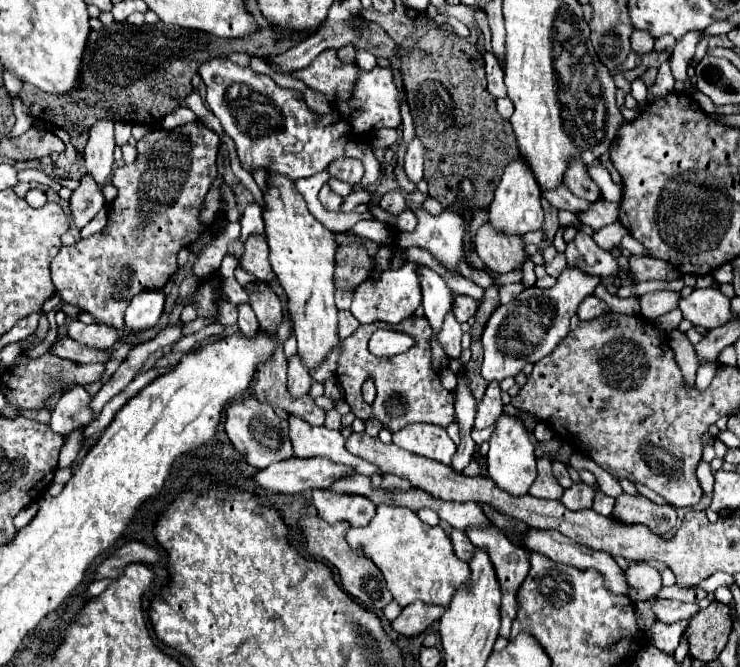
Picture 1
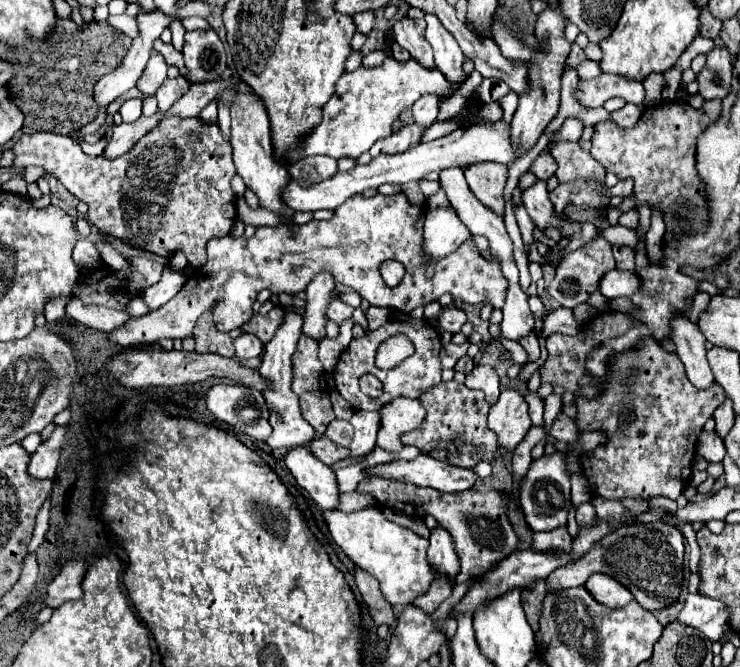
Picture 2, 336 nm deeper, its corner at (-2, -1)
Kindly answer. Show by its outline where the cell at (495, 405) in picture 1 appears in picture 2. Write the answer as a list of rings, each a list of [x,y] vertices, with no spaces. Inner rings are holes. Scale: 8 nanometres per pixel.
[[[476,365],[468,375],[466,375],[466,387],[470,389],[480,389],[486,395],[486,401],[490,405],[496,403],[500,395],[500,383],[498,375],[490,365]]]

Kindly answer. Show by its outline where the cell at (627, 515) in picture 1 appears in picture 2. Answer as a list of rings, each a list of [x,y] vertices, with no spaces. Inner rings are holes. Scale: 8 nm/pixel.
[[[662,521],[620,527],[608,533],[604,539],[596,541],[592,549],[576,563],[568,563],[568,567],[552,571],[552,575],[546,579],[546,591],[580,587],[592,573],[604,573],[628,587],[634,599],[648,611],[666,609],[678,601],[680,587],[684,583],[684,537],[676,527]]]

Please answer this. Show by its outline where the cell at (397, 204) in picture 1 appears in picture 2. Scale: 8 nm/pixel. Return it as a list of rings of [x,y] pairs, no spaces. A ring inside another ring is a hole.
[[[404,193],[396,195],[374,195],[374,197],[364,197],[364,195],[352,195],[352,199],[344,201],[334,211],[334,217],[330,221],[310,221],[306,225],[296,225],[296,231],[288,231],[288,227],[278,225],[278,227],[258,227],[256,235],[246,239],[246,237],[220,237],[220,239],[210,239],[208,241],[208,263],[200,269],[204,273],[190,273],[186,285],[182,291],[176,293],[176,299],[170,299],[164,307],[150,311],[144,317],[130,319],[130,323],[114,329],[108,333],[108,339],[112,343],[118,343],[122,347],[136,347],[142,343],[158,343],[162,339],[184,339],[192,335],[192,329],[196,325],[196,319],[212,309],[214,313],[214,323],[220,331],[232,331],[242,327],[250,317],[252,317],[252,305],[256,301],[258,291],[270,289],[272,293],[288,293],[296,295],[306,289],[306,285],[312,281],[314,275],[320,271],[328,271],[334,275],[336,283],[348,285],[354,291],[358,291],[364,299],[370,301],[374,307],[386,307],[402,313],[410,313],[412,309],[436,301],[440,295],[450,293],[452,299],[460,299],[468,305],[484,305],[490,303],[494,309],[502,309],[504,299],[506,299],[506,289],[508,289],[508,279],[504,279],[504,273],[500,271],[500,263],[496,263],[496,255],[490,255],[490,259],[484,259],[478,253],[478,247],[472,239],[466,239],[452,255],[444,259],[430,259],[424,253],[424,239],[422,239],[422,225],[418,225],[418,219],[424,223],[424,213],[422,209],[414,207],[404,199]],[[386,259],[400,261],[406,269],[404,279],[396,287],[388,287],[378,271],[380,263]]]

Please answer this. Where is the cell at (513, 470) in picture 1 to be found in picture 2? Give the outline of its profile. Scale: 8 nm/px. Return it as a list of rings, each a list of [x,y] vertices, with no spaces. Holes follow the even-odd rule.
[[[516,389],[502,391],[488,413],[488,427],[498,435],[498,443],[502,447],[516,449],[530,425],[528,403],[524,397]]]

